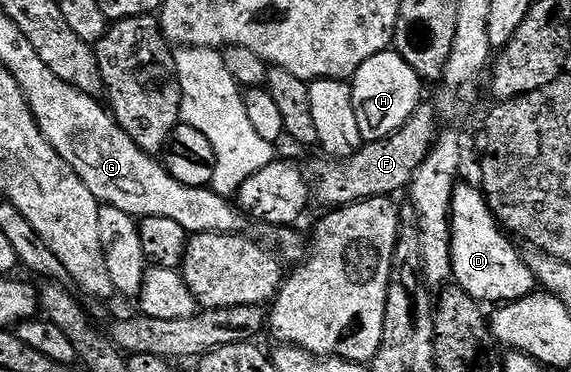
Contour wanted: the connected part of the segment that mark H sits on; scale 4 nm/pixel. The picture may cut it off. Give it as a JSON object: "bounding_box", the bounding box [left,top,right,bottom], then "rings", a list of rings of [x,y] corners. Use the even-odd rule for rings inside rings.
{"bounding_box":[351,50,423,141],"rings":[[[386,50],[367,58],[363,66],[351,77],[355,122],[359,122],[362,141],[385,140],[395,130],[399,130],[411,118],[411,114],[423,103],[421,88],[423,82],[419,74],[399,55],[396,50]]]}

